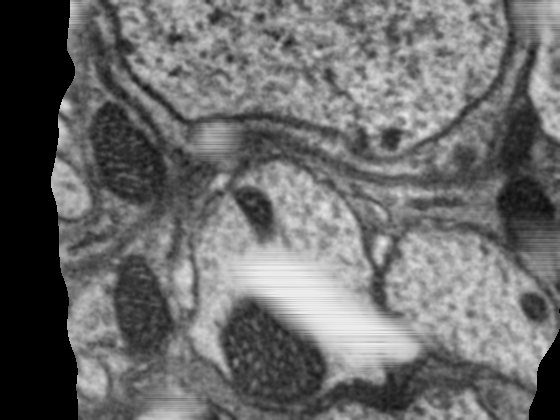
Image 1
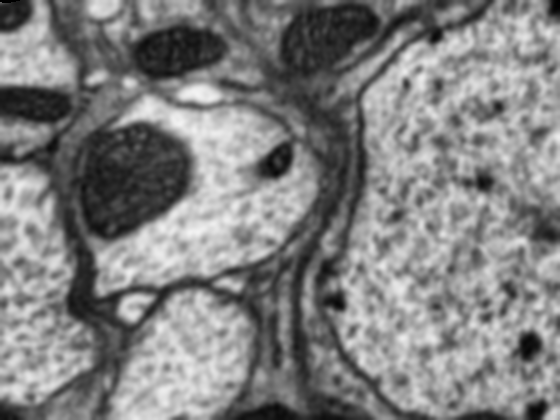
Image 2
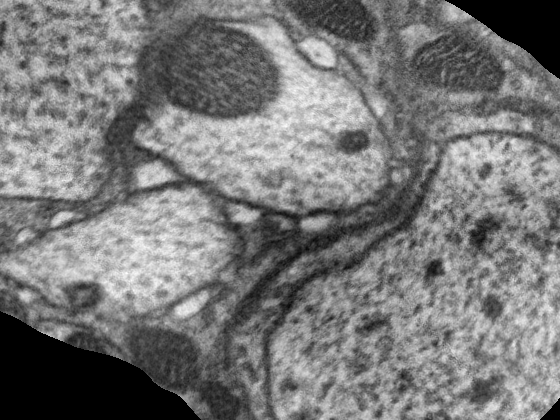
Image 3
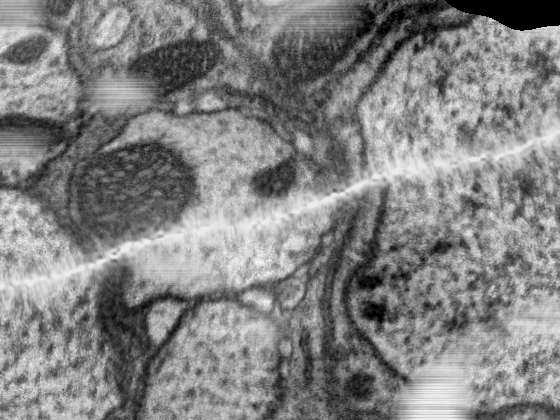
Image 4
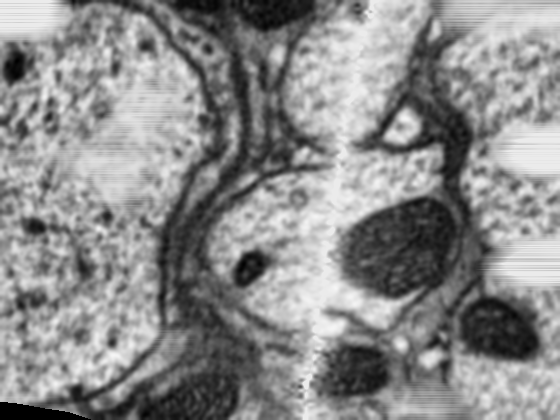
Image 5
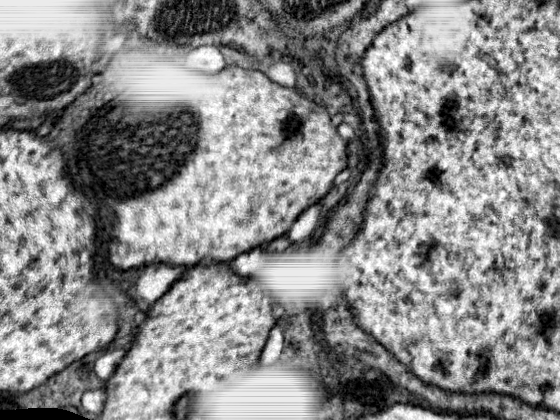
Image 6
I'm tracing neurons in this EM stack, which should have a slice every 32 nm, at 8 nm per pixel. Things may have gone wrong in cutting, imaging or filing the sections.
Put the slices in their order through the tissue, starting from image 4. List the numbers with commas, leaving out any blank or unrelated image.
4, 1, 2, 5, 3, 6

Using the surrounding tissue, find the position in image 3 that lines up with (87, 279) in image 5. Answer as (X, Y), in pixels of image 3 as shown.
(483, 227)

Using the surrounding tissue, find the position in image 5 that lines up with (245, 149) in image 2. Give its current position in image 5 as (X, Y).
(287, 282)

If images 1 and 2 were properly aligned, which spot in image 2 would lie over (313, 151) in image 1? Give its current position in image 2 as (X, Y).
(323, 220)

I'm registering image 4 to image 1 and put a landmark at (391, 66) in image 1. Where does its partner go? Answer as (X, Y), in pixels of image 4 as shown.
(456, 305)

